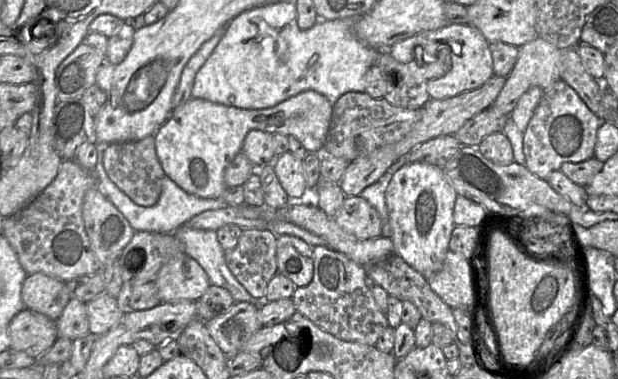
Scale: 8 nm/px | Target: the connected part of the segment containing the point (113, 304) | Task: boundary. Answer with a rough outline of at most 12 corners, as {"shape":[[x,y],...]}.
{"shape":[[117,299],[86,303],[89,333],[100,336],[122,317]]}

